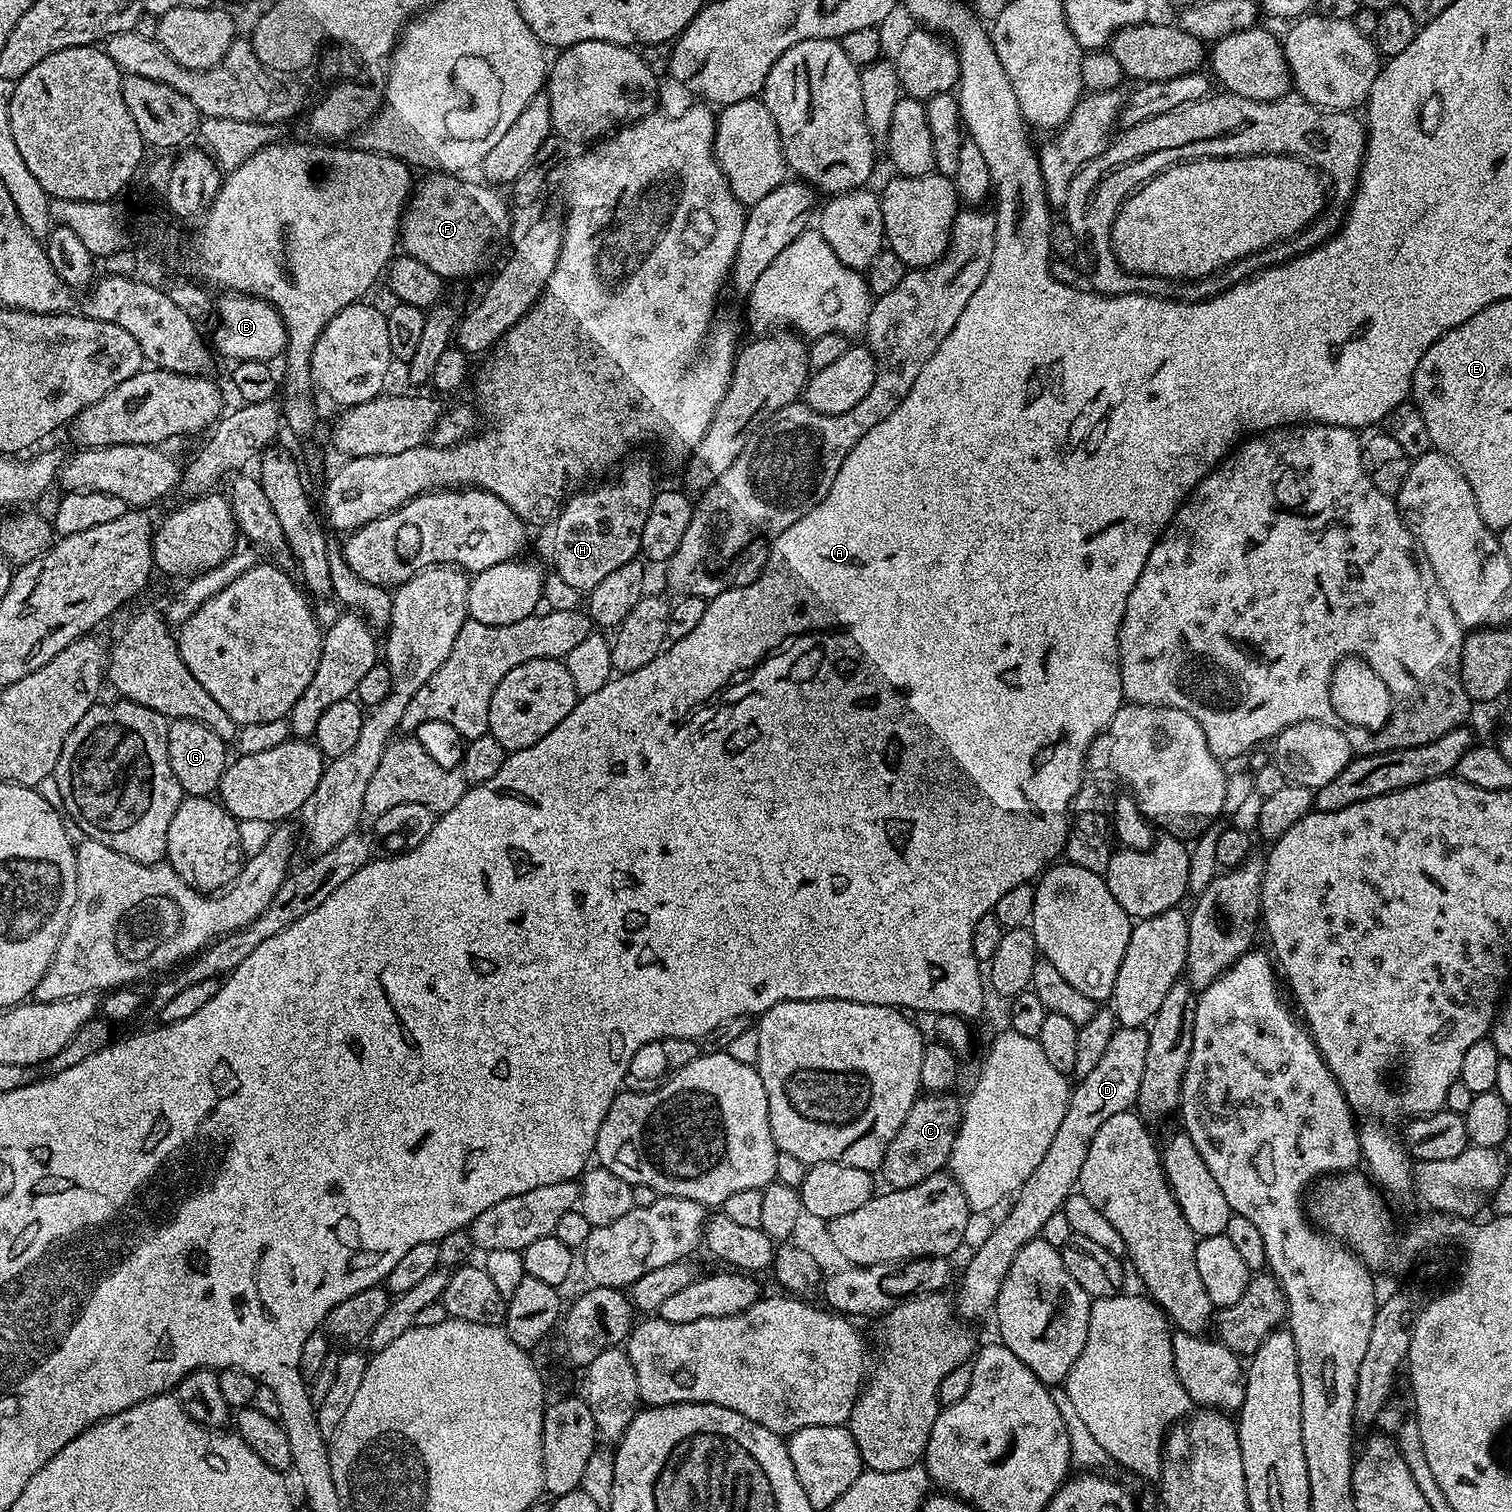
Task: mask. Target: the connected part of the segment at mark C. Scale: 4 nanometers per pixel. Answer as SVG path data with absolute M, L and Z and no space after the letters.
M924 1094L910 1106L906 1122L902 1122L898 1134L894 1134L878 1169L889 1189L918 1186L918 1182L930 1178L935 1172L945 1171L952 1157L956 1131L960 1128L961 1111L961 1101L956 1101L952 1094Z

